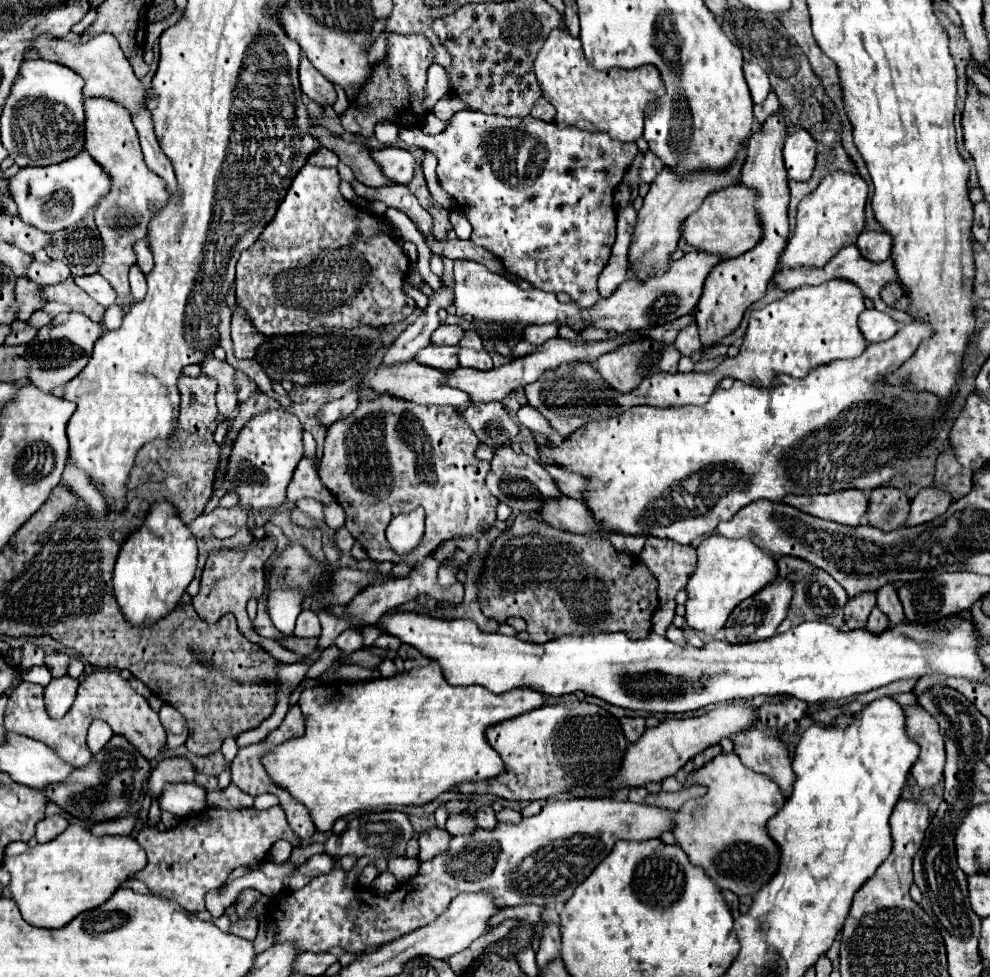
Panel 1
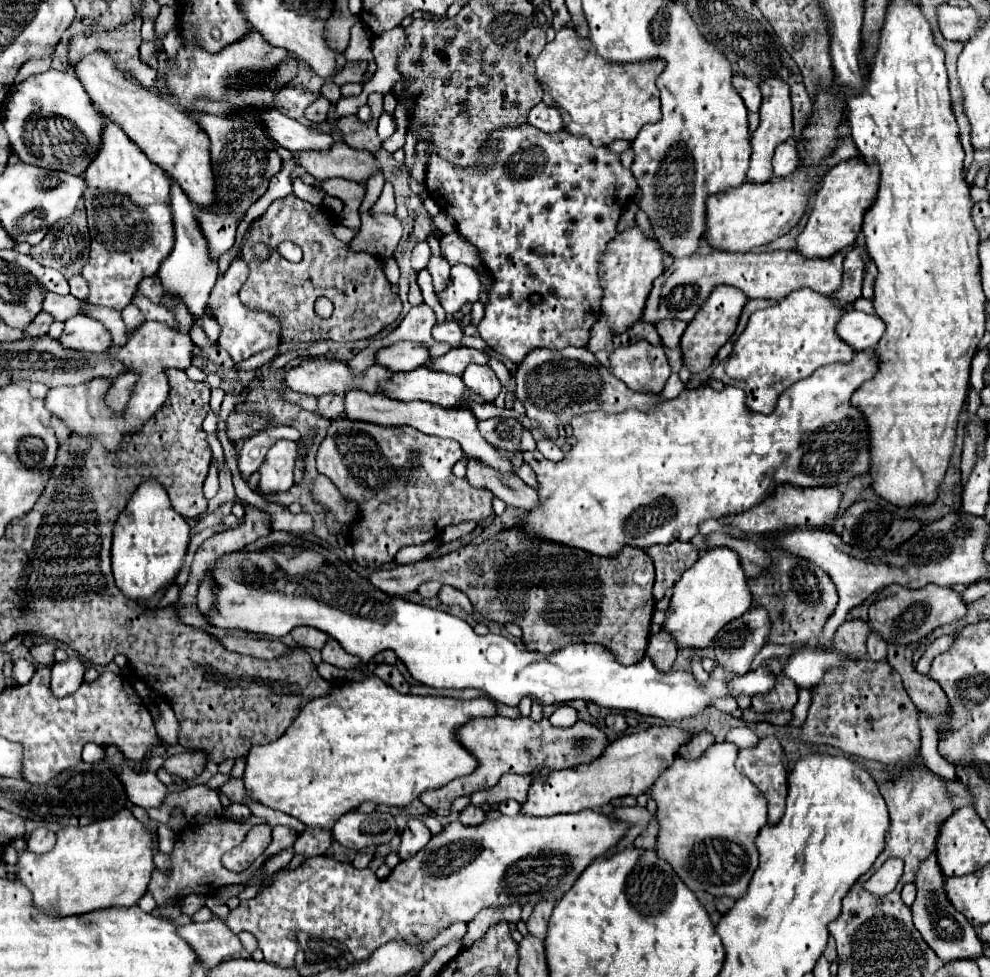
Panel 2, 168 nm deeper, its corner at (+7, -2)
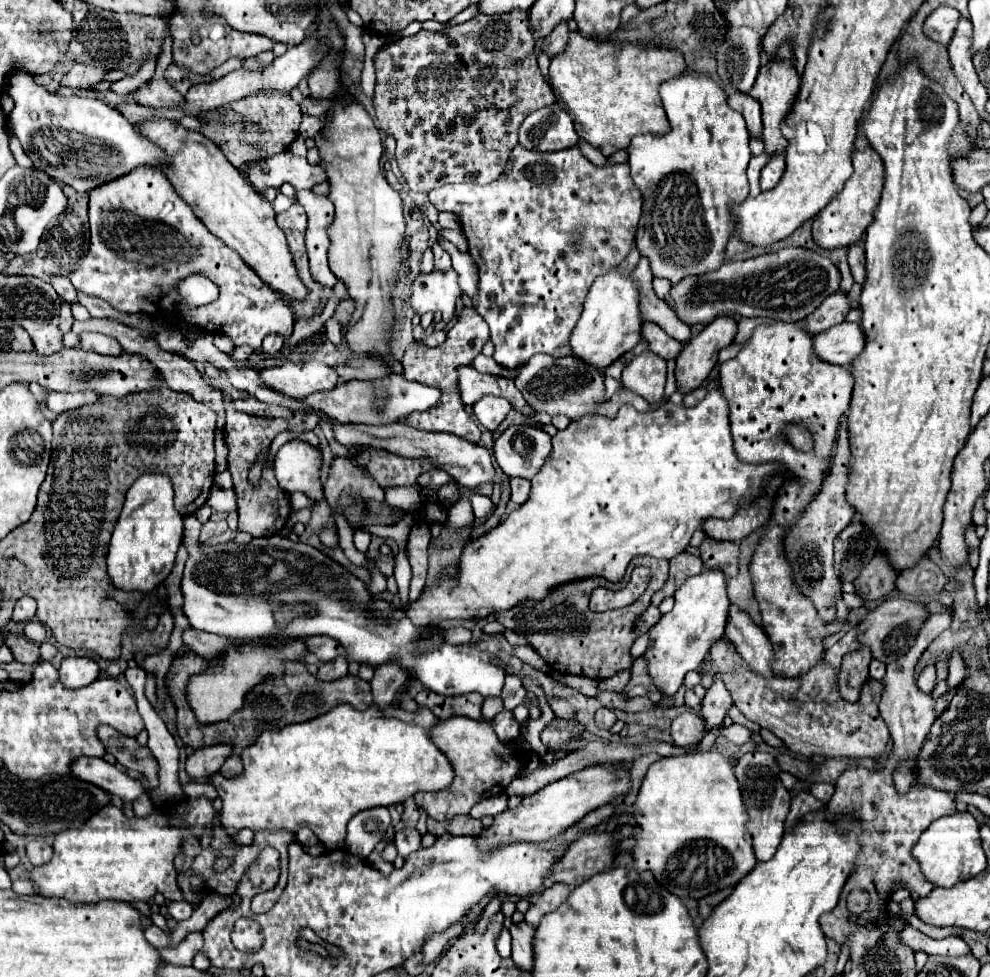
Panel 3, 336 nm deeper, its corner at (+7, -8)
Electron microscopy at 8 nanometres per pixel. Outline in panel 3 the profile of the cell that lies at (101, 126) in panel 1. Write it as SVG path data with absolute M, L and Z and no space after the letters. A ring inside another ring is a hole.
M137 166L135 170L109 180L89 192L89 228L91 228L91 246L81 266L69 274L73 286L87 294L107 300L113 308L127 314L147 314L153 320L177 320L177 314L183 314L197 328L213 334L225 334L235 346L249 346L253 352L261 350L261 342L267 334L279 334L287 338L293 332L293 312L271 296L271 288L237 256L233 248L223 244L213 236L193 210L183 202L183 198L173 190L167 176L153 166ZM191 272L207 272L211 280L219 286L219 298L213 304L207 304L197 310L185 310L179 304L175 284L189 276Z

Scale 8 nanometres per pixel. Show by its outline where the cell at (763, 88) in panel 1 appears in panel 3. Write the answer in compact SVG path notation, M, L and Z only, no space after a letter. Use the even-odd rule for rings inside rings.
M733 92L729 96L729 104L731 104L731 108L735 108L737 112L743 114L749 134L761 138L761 106L759 106L759 102L755 98L751 98L749 94Z

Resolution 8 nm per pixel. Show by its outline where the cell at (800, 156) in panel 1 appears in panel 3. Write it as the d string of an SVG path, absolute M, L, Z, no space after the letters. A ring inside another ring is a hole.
M779 154L779 156L773 156L769 160L769 164L761 170L761 180L759 180L759 186L761 190L771 190L777 186L777 182L781 180L785 172L785 156Z

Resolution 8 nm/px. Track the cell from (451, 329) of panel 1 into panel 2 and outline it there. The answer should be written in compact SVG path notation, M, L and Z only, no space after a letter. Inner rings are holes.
M399 342L393 346L383 346L375 354L375 364L391 372L409 372L425 364L429 350L417 342Z

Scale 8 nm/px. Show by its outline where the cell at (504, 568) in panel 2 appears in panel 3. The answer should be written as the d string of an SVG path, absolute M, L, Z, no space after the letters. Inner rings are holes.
M637 558L633 560L633 564L635 562L651 570L651 582L647 590L641 594L641 598L637 598L633 604L625 608L615 608L607 612L591 612L589 594L597 586L615 586L615 584L607 582L601 576L589 576L589 578L565 582L565 584L551 588L551 592L543 600L523 600L509 610L499 610L495 612L495 620L501 622L505 628L515 630L519 636L523 636L527 644L533 646L543 656L543 660L557 672L603 680L619 672L631 670L633 666L631 646L637 638L635 622L649 608L651 596L659 588L663 588L667 580L667 572L669 572L667 560Z

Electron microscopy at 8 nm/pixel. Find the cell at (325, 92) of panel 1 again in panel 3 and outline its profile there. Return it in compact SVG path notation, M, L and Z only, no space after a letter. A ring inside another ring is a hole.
M303 116L303 122L301 122L301 128L299 128L299 134L303 138L315 138L319 134L319 130L323 128L323 120L317 118L317 116Z

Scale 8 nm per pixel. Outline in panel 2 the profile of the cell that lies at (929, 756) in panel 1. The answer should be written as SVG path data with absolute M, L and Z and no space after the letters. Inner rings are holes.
M851 660L843 670L829 670L823 686L811 690L813 702L801 728L801 742L833 746L845 754L885 764L911 762L921 746L919 710L903 690L899 674L887 662Z

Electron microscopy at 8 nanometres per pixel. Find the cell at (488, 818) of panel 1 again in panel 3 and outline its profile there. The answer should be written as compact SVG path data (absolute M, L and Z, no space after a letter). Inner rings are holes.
M463 814L463 816L455 816L449 824L447 824L447 832L451 834L461 834L461 836L475 836L483 830L483 824L481 820L475 820L471 818L469 814Z

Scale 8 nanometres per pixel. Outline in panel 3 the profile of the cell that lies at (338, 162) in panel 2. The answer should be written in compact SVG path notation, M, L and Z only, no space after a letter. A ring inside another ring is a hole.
M283 150L267 160L261 160L257 168L249 172L249 182L255 190L277 188L283 182L291 182L295 190L313 188L319 182L327 182L327 170L321 164L309 164L307 158Z

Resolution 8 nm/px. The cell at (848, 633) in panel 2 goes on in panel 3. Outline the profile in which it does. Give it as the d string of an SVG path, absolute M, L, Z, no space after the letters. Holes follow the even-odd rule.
M865 646L843 656L839 678L841 678L841 692L845 700L859 698L859 688L863 680L867 680L869 676L869 662L871 662L871 650Z

